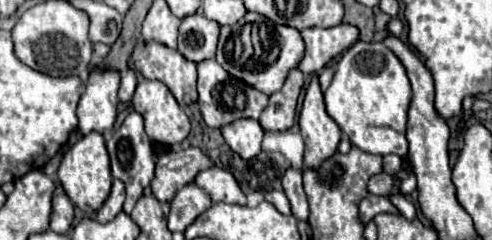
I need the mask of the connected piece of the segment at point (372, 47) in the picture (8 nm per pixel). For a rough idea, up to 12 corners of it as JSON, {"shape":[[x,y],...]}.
{"shape":[[355,42],[327,114],[369,154],[407,158],[411,84],[383,42]]}

